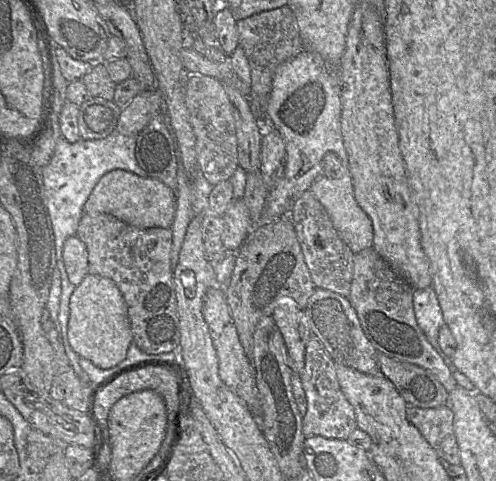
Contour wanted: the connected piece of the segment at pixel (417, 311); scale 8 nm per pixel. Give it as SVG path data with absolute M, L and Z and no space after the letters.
M432 287L413 291L413 310L417 325L428 342L439 354L443 354L438 345L438 334L444 322L437 296Z

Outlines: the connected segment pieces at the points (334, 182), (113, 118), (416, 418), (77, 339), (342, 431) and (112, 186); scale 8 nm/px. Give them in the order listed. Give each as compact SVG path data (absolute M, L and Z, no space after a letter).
M349 166L348 174L345 173L340 178L332 179L319 176L313 181L310 189L315 198L326 210L340 238L354 254L373 247L372 222L355 200Z
M90 98L79 107L80 140L100 140L108 137L118 124L121 109L102 98Z
M407 404L406 416L439 458L452 465L461 464L453 428L454 415L446 405L437 408L419 408Z
M87 274L70 297L67 338L74 352L90 360L101 369L119 364L132 343L132 332L127 305L113 280L100 275Z
M311 335L305 346L305 365L300 373L300 379L307 401L307 410L302 417L304 436L347 440L357 428L354 409L340 388L336 375L336 362L314 335Z
M116 169L104 174L83 207L86 214L110 214L137 228L170 228L176 212L176 196L171 188L154 178L141 178Z

